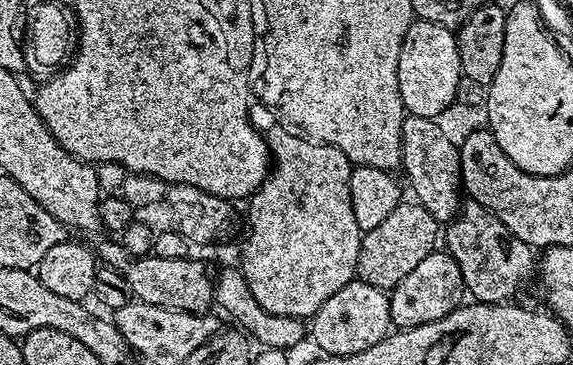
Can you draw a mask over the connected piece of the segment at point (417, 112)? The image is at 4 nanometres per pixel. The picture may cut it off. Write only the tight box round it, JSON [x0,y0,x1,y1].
[398,20,461,118]

